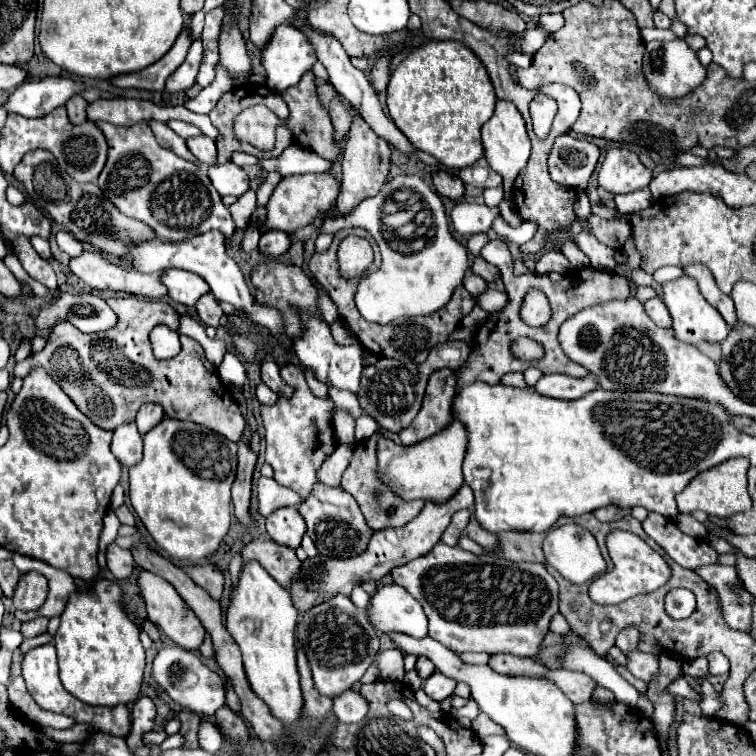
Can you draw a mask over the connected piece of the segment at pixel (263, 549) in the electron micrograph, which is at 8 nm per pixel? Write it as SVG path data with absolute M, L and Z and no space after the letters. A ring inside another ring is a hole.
M254 539L240 551L240 555L242 563L260 561L260 565L268 571L268 575L276 579L282 587L286 587L288 581L292 581L292 577L296 577L296 573L300 571L300 561L296 553L274 541Z

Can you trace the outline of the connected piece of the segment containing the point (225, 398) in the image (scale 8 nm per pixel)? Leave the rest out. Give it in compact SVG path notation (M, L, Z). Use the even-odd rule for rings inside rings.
M110 297L106 299L106 303L110 305L110 309L118 315L118 323L102 333L82 333L78 331L72 323L68 321L60 321L52 327L50 337L46 347L40 353L32 353L30 357L26 357L22 363L16 365L14 375L16 377L26 377L34 367L42 367L60 387L62 391L76 403L76 407L94 421L94 425L102 427L102 429L116 429L122 423L130 423L134 421L138 407L144 403L160 403L164 407L164 413L168 417L174 419L188 419L194 423L200 423L216 433L222 433L224 437L228 437L230 441L238 441L246 421L240 413L240 407L236 403L236 399L232 399L232 393L228 389L228 385L222 383L216 367L204 357L204 349L200 343L196 343L194 339L180 335L180 343L182 343L182 351L166 361L160 361L154 357L148 335L154 329L154 325L164 323L170 329L178 331L178 311L166 303L166 301L146 301L140 297Z

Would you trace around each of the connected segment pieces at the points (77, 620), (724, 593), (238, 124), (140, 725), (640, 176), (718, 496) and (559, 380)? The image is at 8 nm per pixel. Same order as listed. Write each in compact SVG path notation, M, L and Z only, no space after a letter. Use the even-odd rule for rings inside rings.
M108 579L98 581L88 593L74 593L62 613L62 623L54 637L60 681L68 693L86 705L130 705L140 697L146 665L144 647L138 639L140 627L130 621L120 601L122 589Z
M714 563L698 567L696 573L718 591L726 623L738 631L748 631L752 623L752 595L742 587L736 569Z
M262 105L250 107L234 119L236 139L254 145L260 151L272 149L274 129L276 129L276 115Z
M140 697L132 709L132 735L127 738L127 744L130 740L131 752L135 753L142 745L142 735L154 729L154 721L156 721L154 701L150 697Z
M613 147L600 167L600 187L610 193L630 193L650 183L652 171L646 169L638 155L625 147Z
M744 457L726 459L720 465L698 473L686 487L676 495L678 511L680 513L692 513L692 511L748 511L752 507L752 499L748 495L748 483L746 483L746 471L750 463Z
M544 375L534 389L538 393L544 393L554 399L580 399L586 393L594 391L598 387L596 377L586 377L586 379L574 379L566 375Z

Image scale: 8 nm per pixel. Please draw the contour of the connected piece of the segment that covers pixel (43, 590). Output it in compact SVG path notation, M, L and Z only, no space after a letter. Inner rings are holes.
M36 571L24 573L14 591L14 607L22 611L36 611L44 605L46 595L48 595L46 577Z

